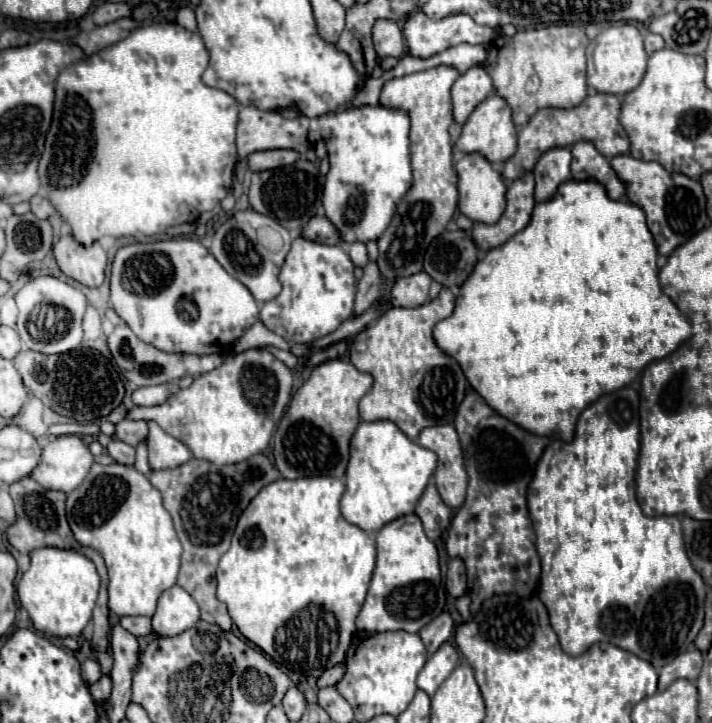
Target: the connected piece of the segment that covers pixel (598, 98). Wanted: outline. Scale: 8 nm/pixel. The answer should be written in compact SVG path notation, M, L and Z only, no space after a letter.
M589 93L583 103L571 107L571 109L539 109L529 123L519 131L517 135L517 151L513 157L509 157L503 163L501 169L501 177L505 181L513 181L519 179L521 175L529 173L537 159L553 149L553 147L571 147L577 141L591 141L597 151L601 151L601 155L605 157L615 157L615 155L623 155L629 153L629 139L621 137L613 125L619 125L619 97L617 95L605 95L605 93Z

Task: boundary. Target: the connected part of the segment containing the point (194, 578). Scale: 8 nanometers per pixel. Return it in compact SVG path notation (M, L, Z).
M263 453L253 455L247 461L223 467L217 467L209 461L189 459L189 463L183 463L181 467L149 473L149 481L153 487L161 491L163 505L173 517L177 537L183 545L177 585L189 591L189 595L197 601L201 609L201 619L219 625L223 631L231 631L233 623L225 603L217 601L215 597L217 561L229 549L231 535L235 531L241 511L245 511L245 507L259 493L259 489L263 489L265 485L269 485L279 477L281 477L279 471L275 469L275 465L271 465L271 461Z

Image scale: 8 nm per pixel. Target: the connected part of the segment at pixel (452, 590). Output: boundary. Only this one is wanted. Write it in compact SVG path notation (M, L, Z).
M451 559L449 561L445 587L447 587L449 595L453 595L453 597L465 595L465 591L467 591L467 577L465 577L465 565L463 565L461 559Z

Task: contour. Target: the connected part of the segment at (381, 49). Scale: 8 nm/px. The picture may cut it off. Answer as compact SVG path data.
M377 21L373 27L373 45L377 51L377 57L395 57L399 59L403 55L403 33L397 23L393 21Z

